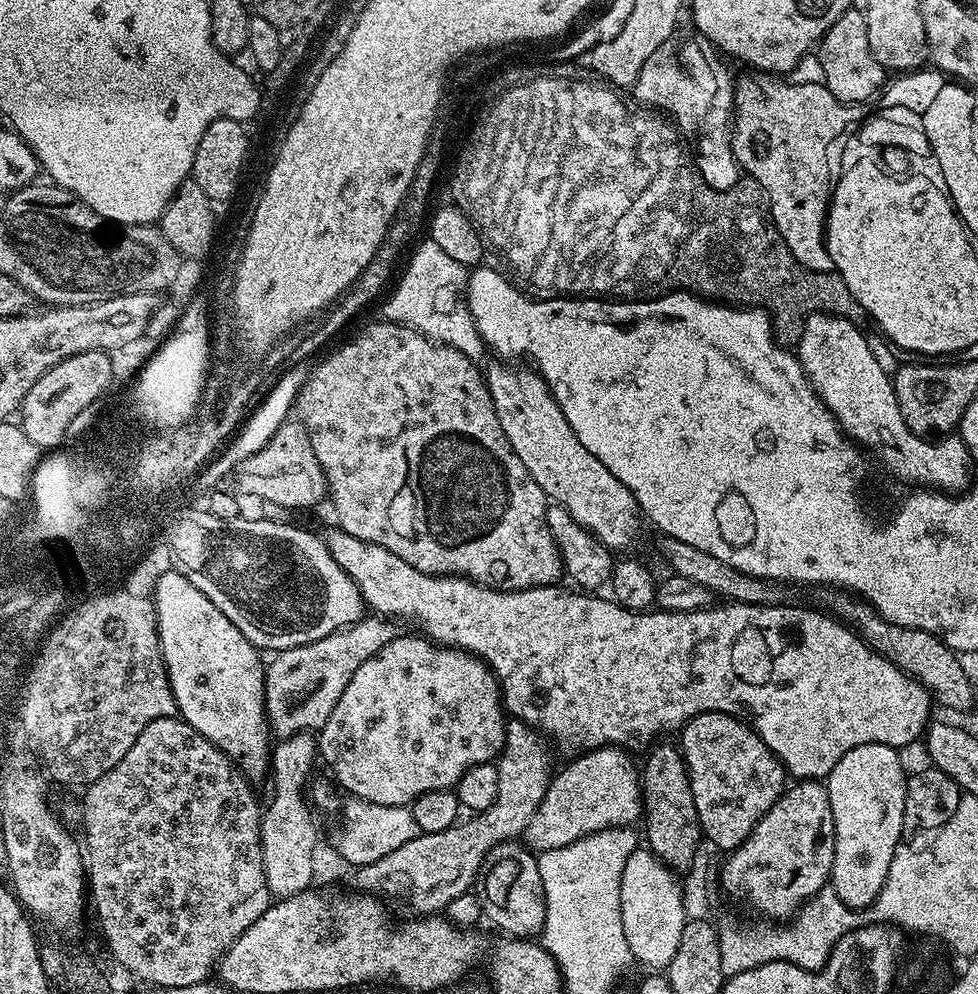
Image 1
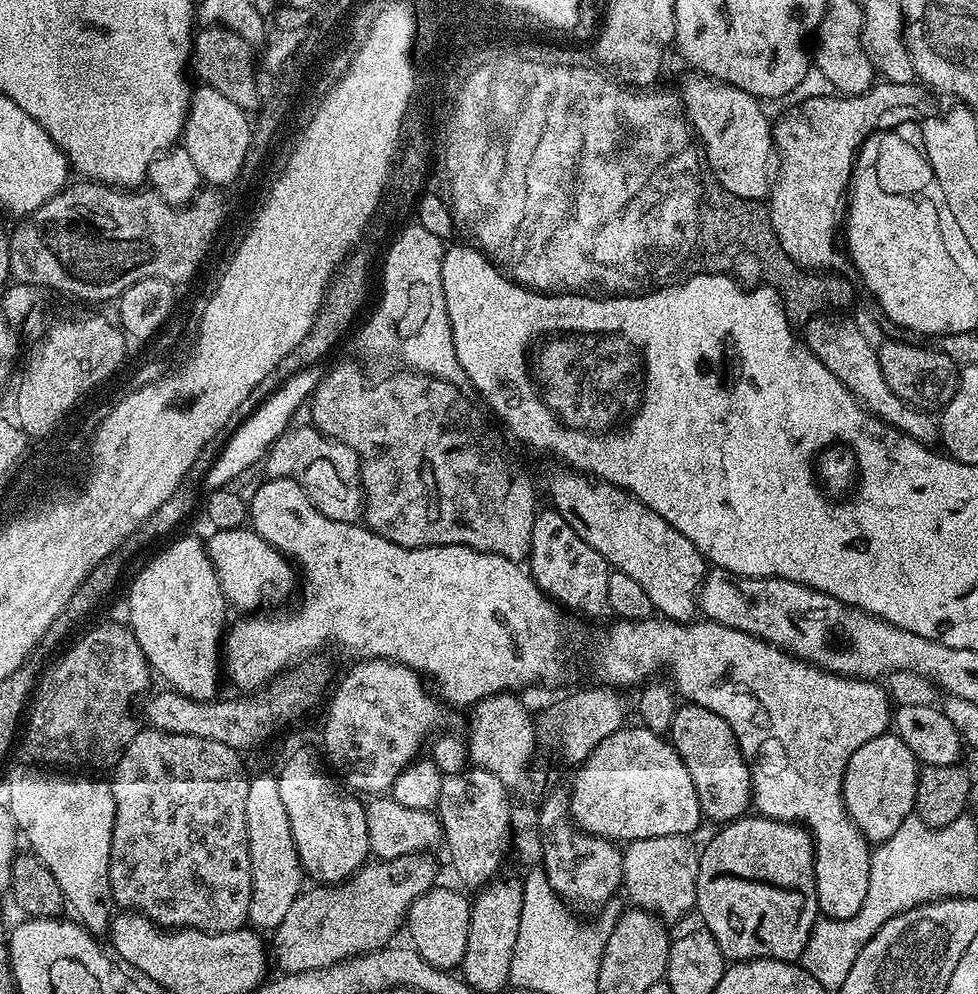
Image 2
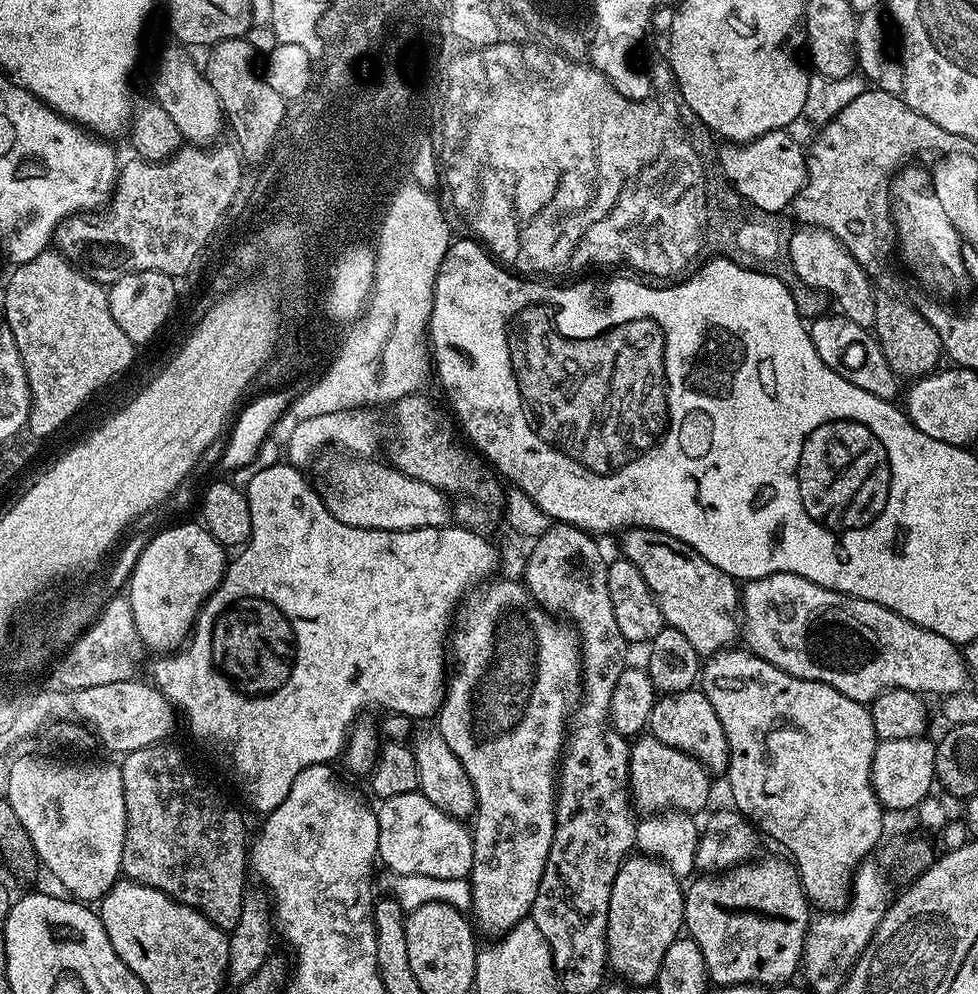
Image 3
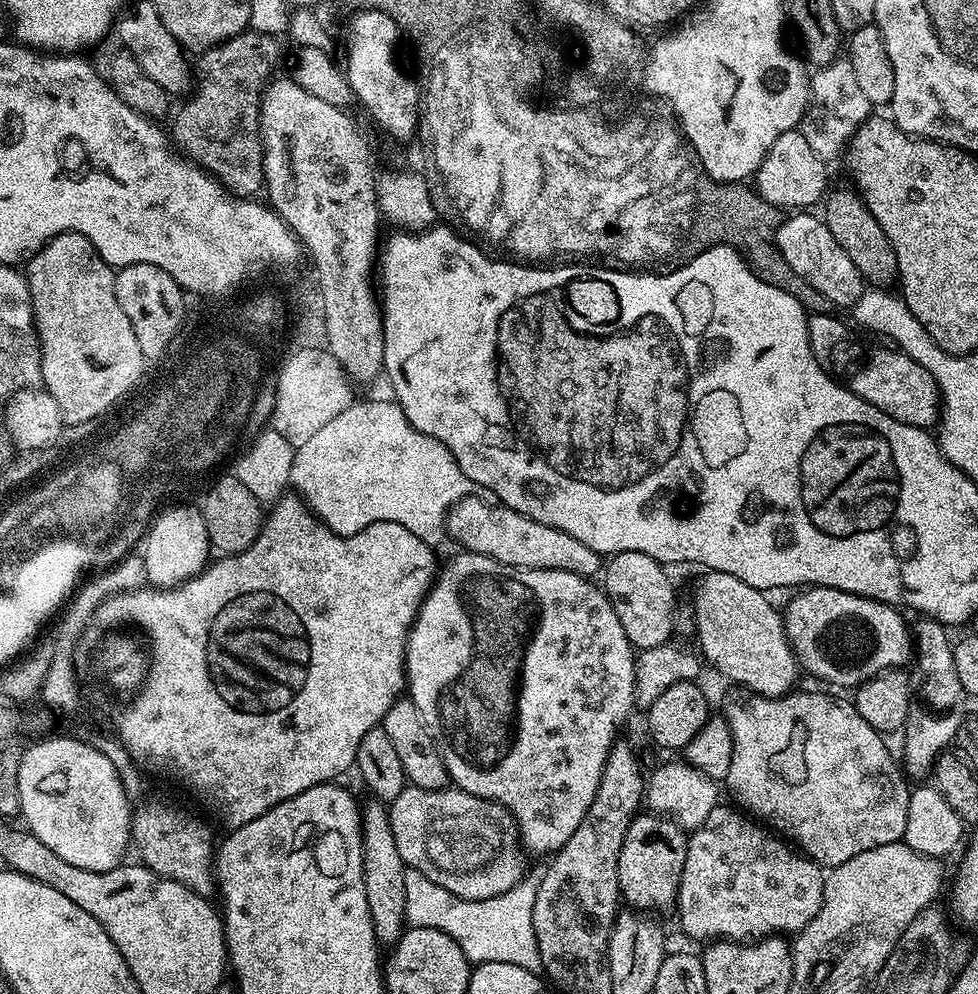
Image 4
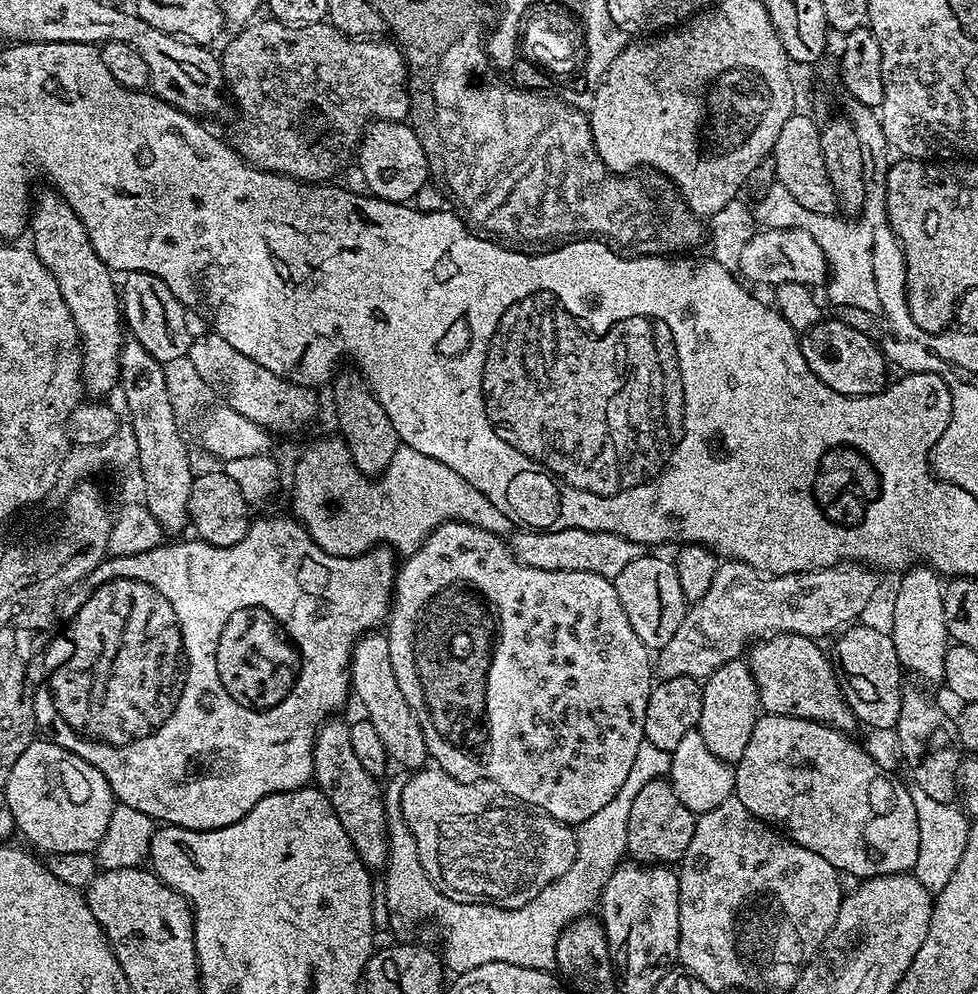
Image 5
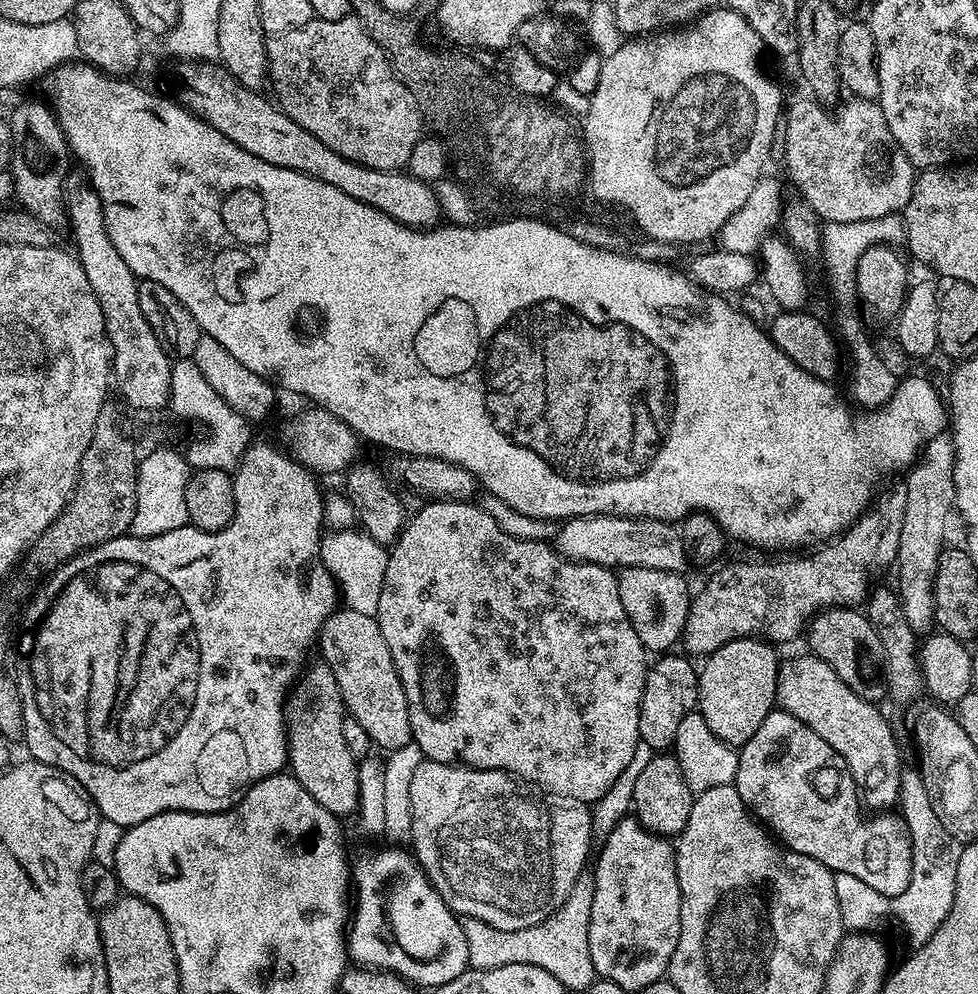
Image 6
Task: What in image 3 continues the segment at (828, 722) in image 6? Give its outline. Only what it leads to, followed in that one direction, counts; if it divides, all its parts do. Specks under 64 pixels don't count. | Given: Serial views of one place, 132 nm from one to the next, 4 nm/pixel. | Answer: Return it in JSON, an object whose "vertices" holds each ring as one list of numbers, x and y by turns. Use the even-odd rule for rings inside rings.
{"vertices":[[629,528,620,538,620,548,624,551,621,552,623,559,634,562,634,566,638,566,638,571,642,573,642,578,646,578,646,586,650,586,650,590,656,595,658,610,662,610,665,625,684,634,699,657,710,657,737,643,742,632,741,589,737,581,722,570,718,570,718,566,706,562,706,558,702,558,698,550,686,546,686,542,678,542,678,538,670,538,670,534,662,534,653,528]]}

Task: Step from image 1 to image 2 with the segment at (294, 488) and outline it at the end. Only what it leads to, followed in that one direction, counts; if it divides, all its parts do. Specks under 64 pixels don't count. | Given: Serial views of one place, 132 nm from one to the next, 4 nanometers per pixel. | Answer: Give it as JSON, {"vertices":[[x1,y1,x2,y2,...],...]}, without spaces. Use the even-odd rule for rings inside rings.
{"vertices":[[314,426,289,427,269,449,262,467,271,479,297,480,302,472,308,472,316,464,316,485,311,485,312,501,326,514,347,524,359,521,364,506,364,483,360,481,360,455,353,448,337,440,330,440]]}

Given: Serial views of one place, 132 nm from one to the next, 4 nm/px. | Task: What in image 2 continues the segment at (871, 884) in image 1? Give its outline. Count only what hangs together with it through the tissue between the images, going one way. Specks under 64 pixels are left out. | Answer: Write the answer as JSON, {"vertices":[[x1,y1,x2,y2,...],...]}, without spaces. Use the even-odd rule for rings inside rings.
{"vertices":[[895,734,870,738,858,746,848,759,844,775,844,809,852,820,853,829,875,846,882,843,906,817,913,815,916,807,916,787,921,765,916,756]]}

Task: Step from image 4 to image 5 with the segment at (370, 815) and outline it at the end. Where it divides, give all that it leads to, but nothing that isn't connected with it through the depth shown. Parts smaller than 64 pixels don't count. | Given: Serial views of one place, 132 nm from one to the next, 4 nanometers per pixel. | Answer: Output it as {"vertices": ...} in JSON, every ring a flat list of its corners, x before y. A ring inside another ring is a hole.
{"vertices":[[340,718,329,719,316,731,312,747,312,780,330,802,338,822,342,822,342,830,346,830,346,838,350,838,364,867,380,870,388,860,388,815,384,813,382,788,377,777,362,770,358,757,354,755,349,725,336,719]]}

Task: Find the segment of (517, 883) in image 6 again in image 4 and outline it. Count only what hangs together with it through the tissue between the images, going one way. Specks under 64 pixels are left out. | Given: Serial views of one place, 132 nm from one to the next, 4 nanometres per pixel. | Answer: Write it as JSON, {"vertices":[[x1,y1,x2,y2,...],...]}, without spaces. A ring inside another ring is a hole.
{"vertices":[[406,786,398,798,390,801,388,808,390,830,394,830,394,842,398,846,398,854,402,854,402,862,430,878,430,882,438,882,438,886,446,886,458,898,467,900,485,900,498,894,506,894,513,886,525,879,525,849,518,839,516,820,507,808,497,804,495,800,483,800,474,794,462,791,461,788,449,786,438,790,422,790]]}

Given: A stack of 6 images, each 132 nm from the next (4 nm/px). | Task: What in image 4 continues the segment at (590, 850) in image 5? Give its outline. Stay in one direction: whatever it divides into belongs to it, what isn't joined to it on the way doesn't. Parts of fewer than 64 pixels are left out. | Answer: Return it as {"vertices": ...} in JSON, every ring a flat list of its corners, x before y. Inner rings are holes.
{"vertices":[[405,867,406,921,414,928,434,928,450,934,473,965,486,962,510,962,534,973,541,971,540,951,534,934,534,902,540,889,539,879,520,880,506,894,485,900,458,898,446,886,430,882,426,874]]}

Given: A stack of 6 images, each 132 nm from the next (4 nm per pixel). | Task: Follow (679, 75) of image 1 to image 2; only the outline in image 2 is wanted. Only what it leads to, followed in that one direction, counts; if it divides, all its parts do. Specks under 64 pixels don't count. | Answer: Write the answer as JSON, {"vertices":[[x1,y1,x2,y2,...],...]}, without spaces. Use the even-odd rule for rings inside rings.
{"vertices":[[703,74,688,75,692,76,686,77,678,85,680,103,684,106,691,131,706,157,706,164,711,175,726,190,730,190,730,194,747,200,763,201,774,184,773,121,768,120,767,114,760,109,761,103,757,97,750,95,746,90,733,84,713,80,712,77]]}

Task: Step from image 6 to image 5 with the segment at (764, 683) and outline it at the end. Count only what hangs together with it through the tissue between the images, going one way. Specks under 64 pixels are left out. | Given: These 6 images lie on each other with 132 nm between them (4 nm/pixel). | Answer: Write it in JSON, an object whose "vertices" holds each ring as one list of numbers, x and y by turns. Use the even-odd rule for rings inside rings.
{"vertices":[[743,659,731,660,726,662,726,666,718,666,718,670,703,681,702,687,702,714,698,725,702,742,710,746,714,758,722,758,722,762,735,766,742,754,746,754,746,745,750,742,760,708,752,672]]}

